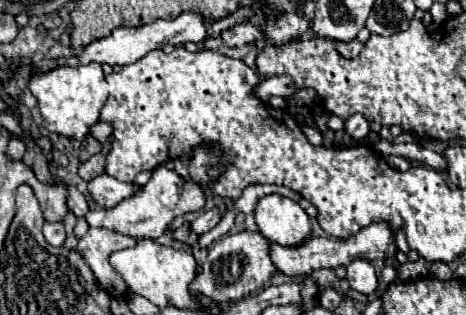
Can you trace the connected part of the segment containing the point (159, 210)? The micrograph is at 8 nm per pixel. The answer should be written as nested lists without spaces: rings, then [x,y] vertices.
[[[158,166],[146,186],[142,186],[140,192],[136,192],[132,198],[122,200],[118,206],[110,210],[90,210],[86,214],[86,220],[90,226],[98,228],[110,228],[134,238],[158,238],[164,234],[172,220],[186,214],[186,212],[198,212],[206,204],[204,190],[194,180],[184,180],[176,170],[168,170],[166,166]]]

